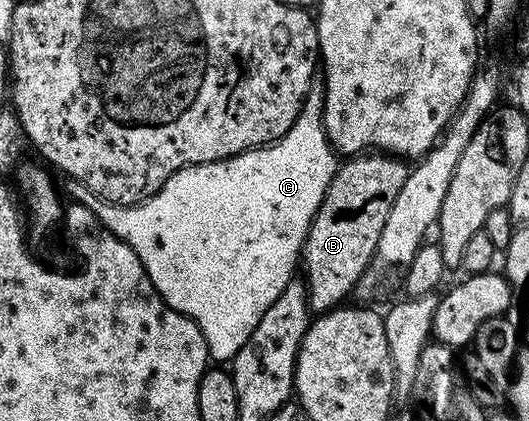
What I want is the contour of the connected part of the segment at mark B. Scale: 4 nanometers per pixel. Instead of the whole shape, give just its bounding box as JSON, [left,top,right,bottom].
[303,150,410,313]

